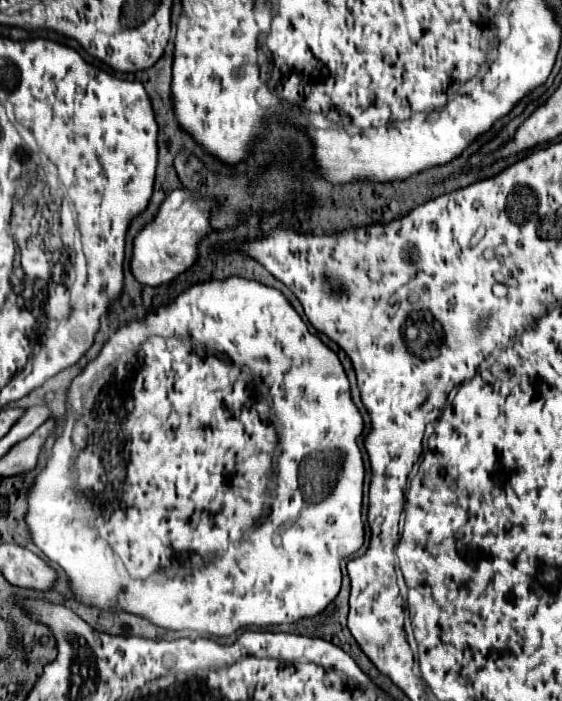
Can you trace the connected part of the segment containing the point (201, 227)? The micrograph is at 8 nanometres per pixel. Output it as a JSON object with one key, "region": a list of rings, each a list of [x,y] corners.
{"region":[[[173,190],[159,206],[155,218],[143,226],[133,242],[131,272],[137,282],[145,286],[159,286],[171,282],[185,272],[197,258],[197,242],[209,232],[209,212],[213,200],[203,200],[189,190]]]}

